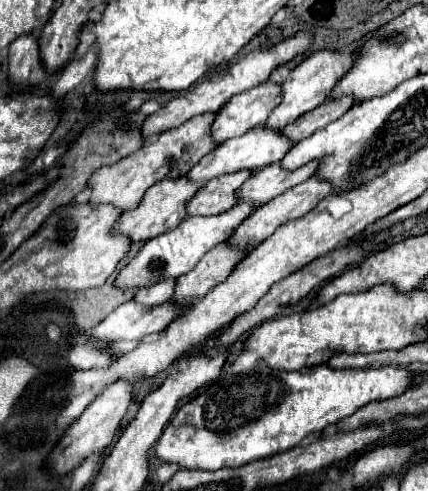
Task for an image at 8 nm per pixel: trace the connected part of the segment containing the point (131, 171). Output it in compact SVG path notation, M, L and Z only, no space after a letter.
M217 111L189 119L181 127L159 133L159 137L153 143L143 145L139 151L127 155L125 159L95 171L95 175L91 177L91 183L89 183L89 187L93 189L89 203L91 205L111 203L111 205L127 211L131 207L137 207L141 203L145 191L151 185L155 185L157 181L187 175L191 171L191 167L195 163L199 163L201 157L205 157L207 153L211 153L219 145L211 137L211 125L213 125L215 117L217 117Z

